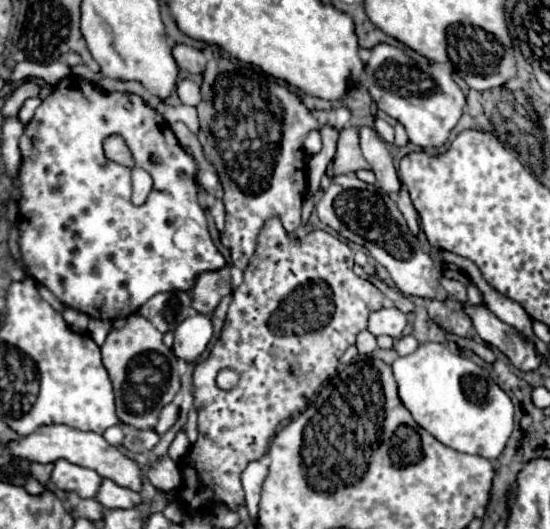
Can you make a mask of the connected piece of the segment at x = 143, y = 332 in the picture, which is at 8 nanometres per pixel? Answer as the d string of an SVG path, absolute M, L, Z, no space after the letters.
M132 314L122 328L108 334L102 346L102 362L114 386L118 418L140 430L154 428L160 410L170 404L180 390L180 376L174 372L174 356L164 346L162 334L140 314Z

